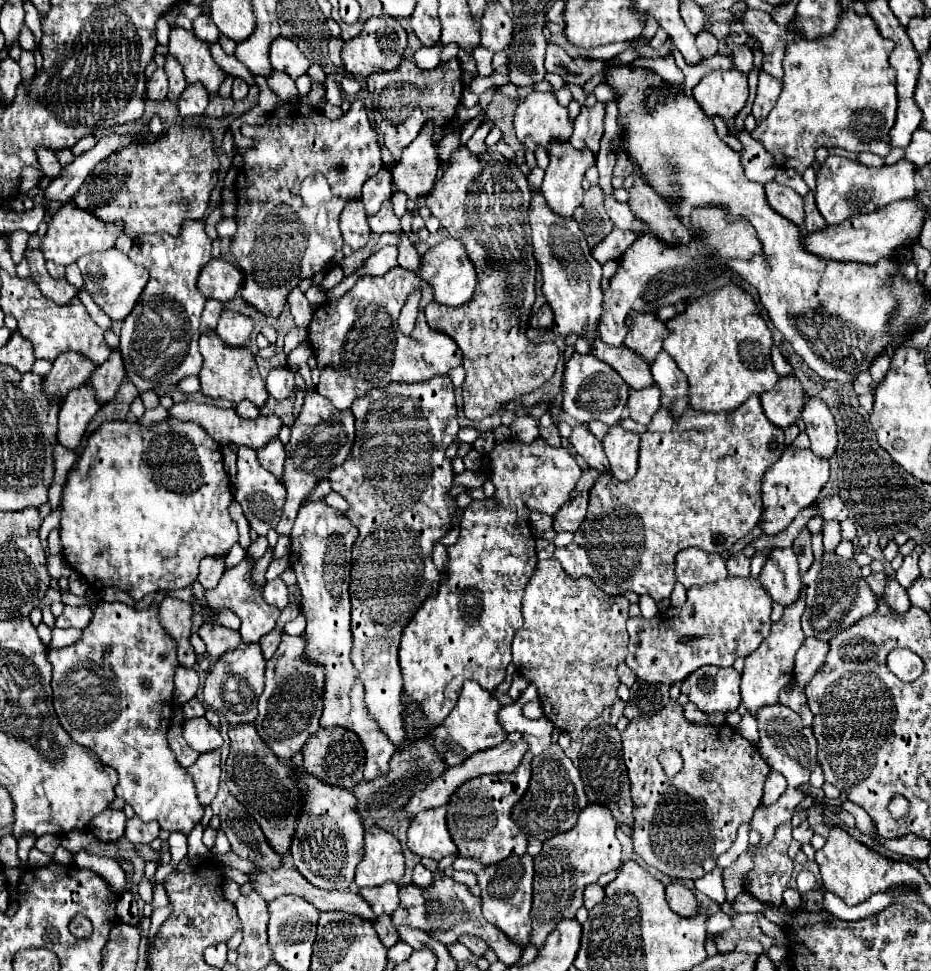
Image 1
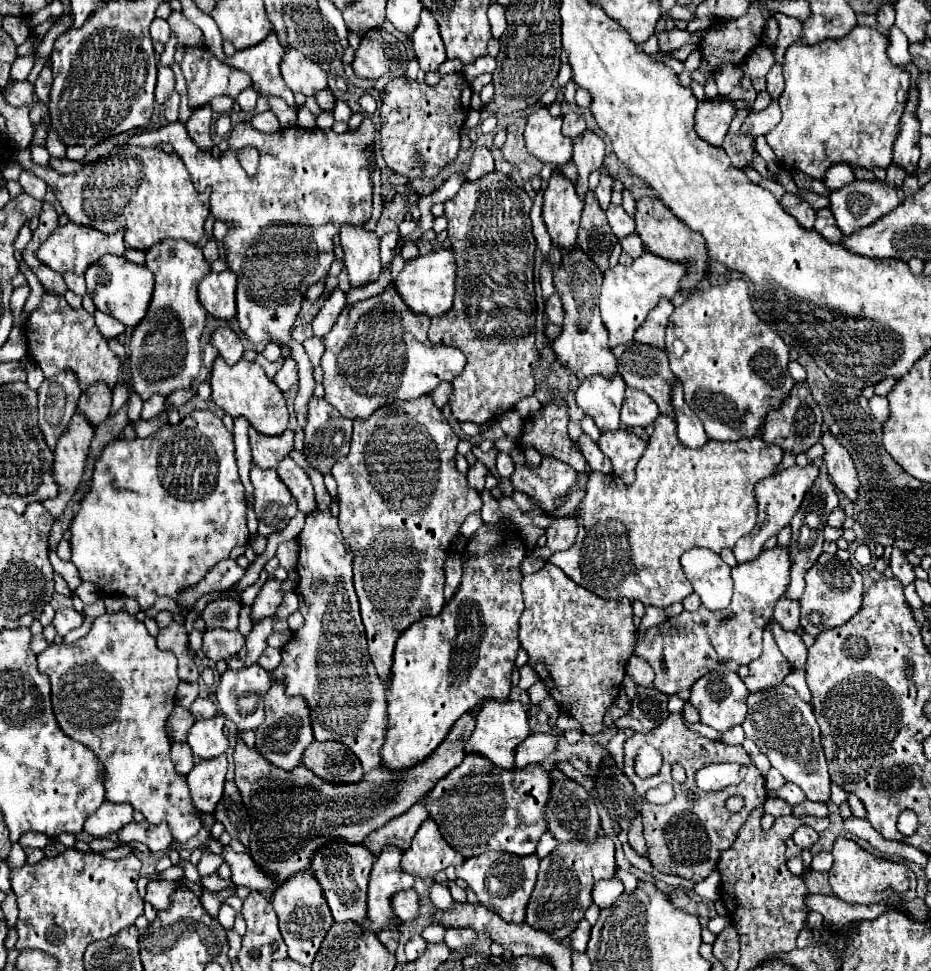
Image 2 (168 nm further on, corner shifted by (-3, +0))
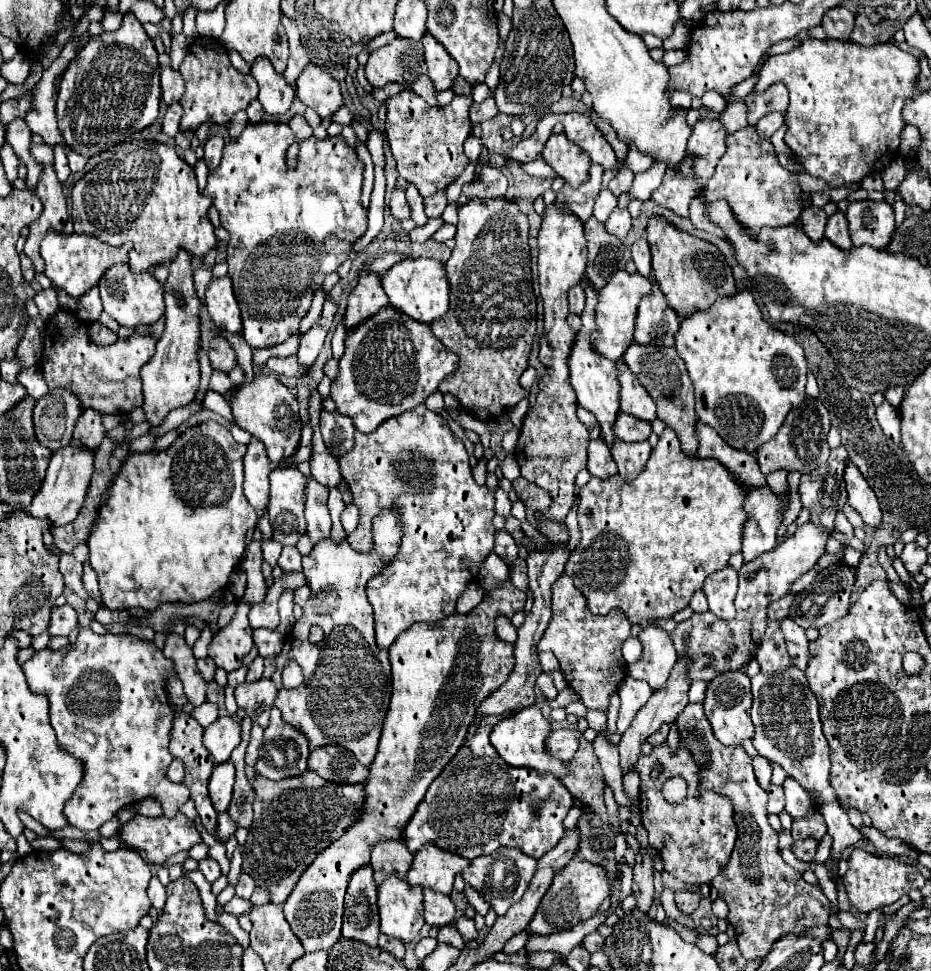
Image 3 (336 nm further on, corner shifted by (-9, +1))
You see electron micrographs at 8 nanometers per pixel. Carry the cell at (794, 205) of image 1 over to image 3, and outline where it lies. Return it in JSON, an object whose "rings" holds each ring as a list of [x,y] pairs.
{"rings":[[[808,205],[802,209],[800,213],[800,223],[804,233],[812,239],[812,241],[820,241],[824,237],[824,225],[826,225],[826,213],[820,207]]]}

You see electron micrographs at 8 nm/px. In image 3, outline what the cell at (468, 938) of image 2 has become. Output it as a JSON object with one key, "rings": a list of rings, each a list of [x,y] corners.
{"rings":[[[446,925],[446,927],[442,927],[442,929],[438,931],[438,941],[444,941],[444,943],[448,943],[448,945],[454,945],[456,949],[462,949],[462,947],[464,947],[464,939],[462,939],[460,933],[458,933],[454,927],[450,927],[450,925]]]}

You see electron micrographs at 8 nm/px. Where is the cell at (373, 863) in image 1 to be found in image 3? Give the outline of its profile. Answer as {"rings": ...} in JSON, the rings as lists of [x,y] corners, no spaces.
{"rings":[[[388,875],[378,887],[380,931],[400,941],[414,941],[424,925],[422,889],[408,887],[398,875]]]}

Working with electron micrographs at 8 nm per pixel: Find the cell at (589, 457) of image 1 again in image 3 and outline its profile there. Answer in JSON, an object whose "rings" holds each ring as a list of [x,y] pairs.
{"rings":[[[602,439],[590,441],[590,447],[588,447],[588,471],[590,471],[590,475],[600,477],[600,479],[608,479],[608,477],[618,473],[616,463],[614,463],[614,459],[610,455],[610,449]]]}

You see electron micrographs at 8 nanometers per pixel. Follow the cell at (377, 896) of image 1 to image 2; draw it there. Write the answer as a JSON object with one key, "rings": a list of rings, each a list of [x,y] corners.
{"rings":[[[414,888],[406,890],[406,892],[398,892],[398,896],[394,896],[394,910],[402,922],[416,920],[418,912],[420,912],[418,892]]]}

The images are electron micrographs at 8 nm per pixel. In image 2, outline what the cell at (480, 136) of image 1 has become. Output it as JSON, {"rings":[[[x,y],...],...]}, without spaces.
{"rings":[[[478,146],[476,152],[474,152],[470,170],[468,170],[468,174],[466,174],[466,180],[468,180],[468,182],[476,182],[476,180],[484,178],[486,174],[490,174],[492,170],[494,170],[494,158],[492,158],[490,150],[484,148],[484,146]]]}

